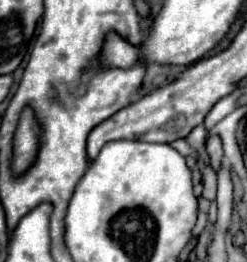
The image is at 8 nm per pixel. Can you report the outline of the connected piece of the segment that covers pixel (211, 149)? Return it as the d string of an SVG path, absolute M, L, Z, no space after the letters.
M211 135L207 139L207 145L205 145L205 151L209 155L209 165L215 173L219 173L221 169L221 159L223 159L223 149L221 149L221 139L217 135Z

